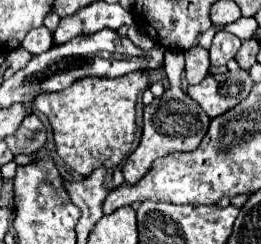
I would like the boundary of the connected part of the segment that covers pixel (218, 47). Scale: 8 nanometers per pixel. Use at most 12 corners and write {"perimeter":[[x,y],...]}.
{"perimeter":[[219,32],[209,48],[211,64],[227,64],[239,50],[241,40]]}

